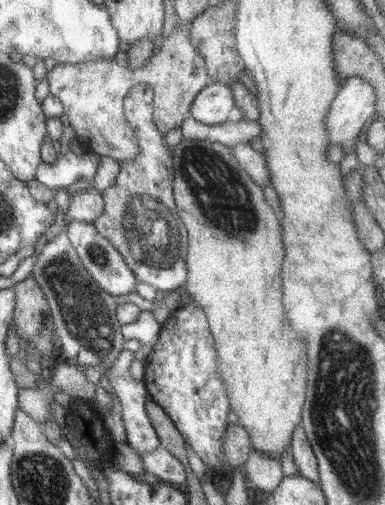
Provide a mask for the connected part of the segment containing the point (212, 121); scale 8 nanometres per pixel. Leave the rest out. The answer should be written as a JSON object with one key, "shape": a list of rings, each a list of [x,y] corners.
{"shape":[[[210,82],[194,97],[190,116],[208,126],[224,124],[234,108],[234,99],[229,85]]]}

